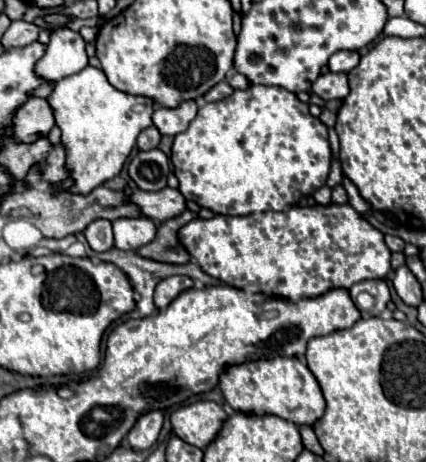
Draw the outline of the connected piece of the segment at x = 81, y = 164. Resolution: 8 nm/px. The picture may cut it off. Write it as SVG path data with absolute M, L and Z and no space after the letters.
M90 65L80 73L54 83L54 89L46 101L54 113L56 125L62 131L66 171L72 179L72 185L64 191L74 195L90 195L92 189L114 179L134 149L140 131L152 125L152 101L120 93L106 81L102 69Z

